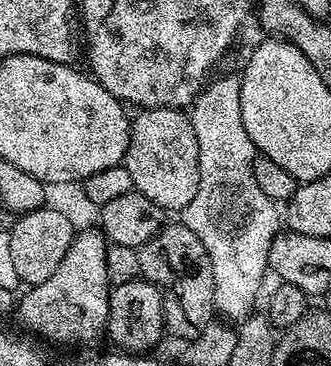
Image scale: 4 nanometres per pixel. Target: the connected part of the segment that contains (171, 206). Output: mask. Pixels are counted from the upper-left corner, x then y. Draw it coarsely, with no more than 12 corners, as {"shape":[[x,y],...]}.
{"shape":[[178,108],[131,121],[122,167],[165,213],[198,194],[198,138]]}

